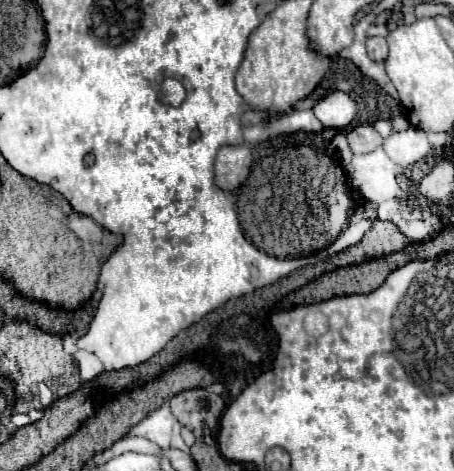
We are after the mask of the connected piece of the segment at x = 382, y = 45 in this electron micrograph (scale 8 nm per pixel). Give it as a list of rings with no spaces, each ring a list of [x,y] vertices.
[[[373,36],[373,38],[367,38],[367,52],[373,60],[377,62],[383,62],[387,58],[387,40],[381,38],[381,36]]]

